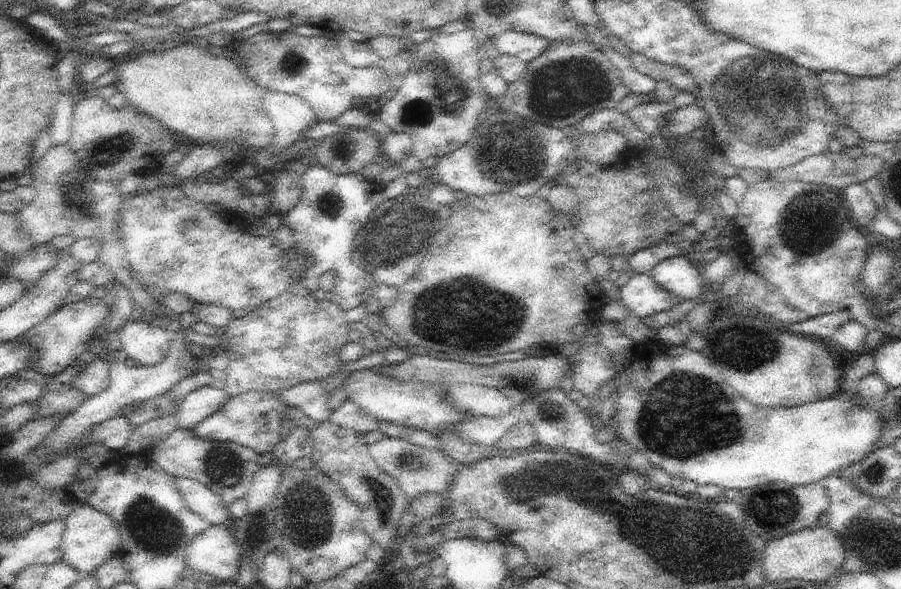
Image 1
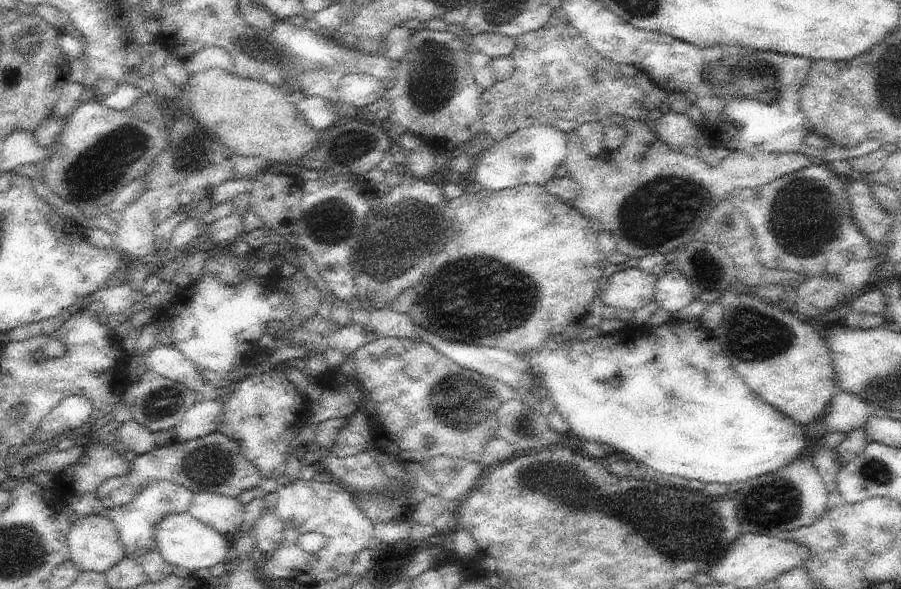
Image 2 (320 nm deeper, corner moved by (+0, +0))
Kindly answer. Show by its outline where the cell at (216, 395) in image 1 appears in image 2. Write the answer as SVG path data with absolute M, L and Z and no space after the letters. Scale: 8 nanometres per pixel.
M198 400L182 422L176 426L177 441L184 442L204 438L218 431L224 415L224 403L220 400Z

